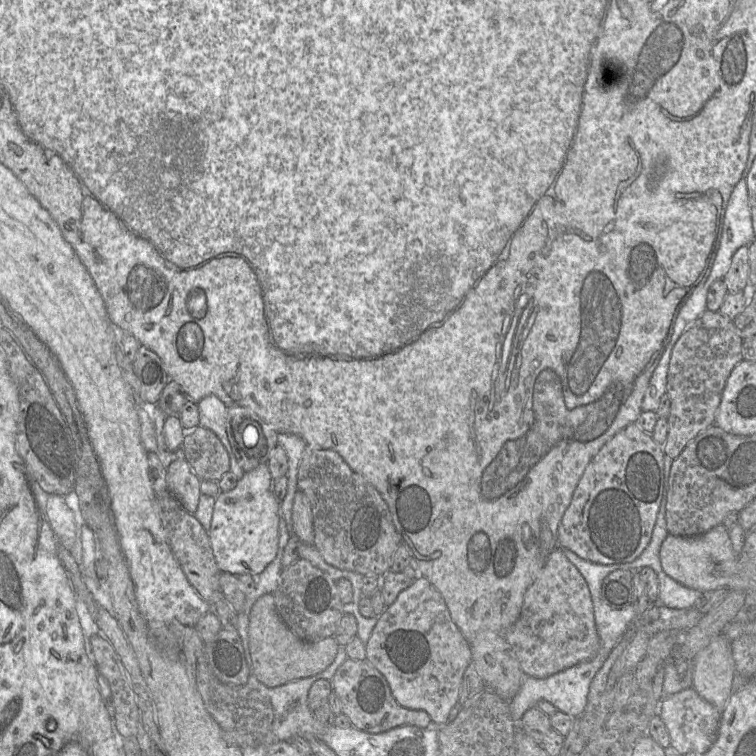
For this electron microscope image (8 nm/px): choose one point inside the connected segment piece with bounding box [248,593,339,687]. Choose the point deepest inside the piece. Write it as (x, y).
(279, 656)

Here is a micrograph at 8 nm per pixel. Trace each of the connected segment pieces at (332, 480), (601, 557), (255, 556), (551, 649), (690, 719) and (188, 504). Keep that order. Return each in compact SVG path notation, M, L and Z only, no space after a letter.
M306 445L297 474L298 490L310 504L314 542L324 560L332 566L366 575L383 576L390 571L392 559L402 539L391 519L388 506L377 489L355 472L336 451Z
M635 423L615 434L586 467L558 527L558 545L603 565L628 563L648 546L663 495L665 454Z
M268 464L245 472L230 491L221 491L215 500L208 530L211 548L221 572L236 576L260 574L278 552L280 502L273 492L274 480Z
M559 547L555 549L547 558L547 561L542 568L537 580L526 590L524 595L524 602L522 609L517 621L512 625L512 627L504 633L506 641L509 643L511 649L513 650L516 658L519 661L521 669L525 676L531 676L535 678L547 678L553 674L561 672L567 668L577 665L581 662L587 661L594 657L599 647L599 638L596 630L593 603L590 595L588 585L579 572L579 570L567 559L562 549Z
M693 687L663 697L658 715L667 728L670 745L681 755L689 752L705 755L717 739L721 712L703 699Z
M175 458L167 468L168 491L192 514L199 503L200 482L184 458Z

